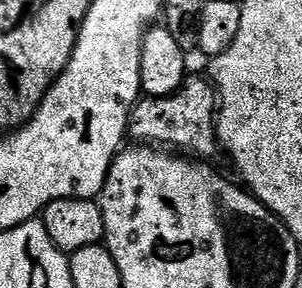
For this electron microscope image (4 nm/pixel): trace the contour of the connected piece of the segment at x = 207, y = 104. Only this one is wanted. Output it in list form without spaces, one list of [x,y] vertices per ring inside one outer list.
[[[185,77],[183,86],[178,87],[170,96],[161,98],[141,97],[136,107],[132,109],[132,119],[128,121],[128,132],[140,144],[155,144],[160,148],[171,148],[200,160],[211,159],[211,154],[218,150],[216,137],[216,119],[218,117],[218,91],[207,77]]]

